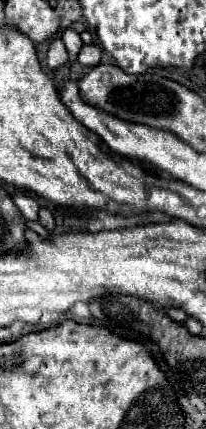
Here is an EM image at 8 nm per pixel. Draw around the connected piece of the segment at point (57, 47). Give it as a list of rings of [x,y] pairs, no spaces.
[[[53,37],[49,41],[49,51],[47,51],[47,67],[49,67],[49,73],[55,75],[63,65],[69,63],[69,55],[67,55],[67,49],[61,41],[61,37]]]

